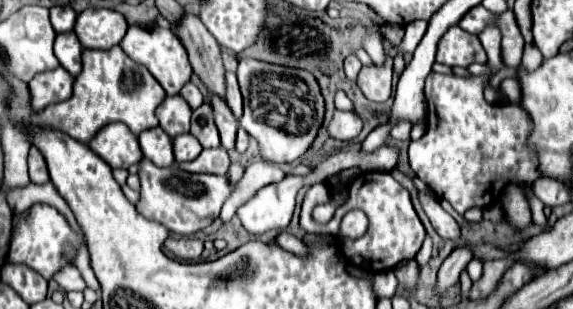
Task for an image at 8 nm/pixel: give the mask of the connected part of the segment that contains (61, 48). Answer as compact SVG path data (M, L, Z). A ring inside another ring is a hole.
M74 31L60 33L54 41L54 53L56 53L60 65L74 77L82 71L82 49L84 47L80 45Z

